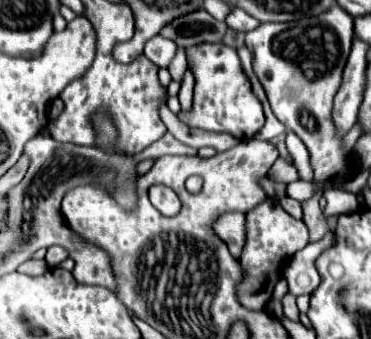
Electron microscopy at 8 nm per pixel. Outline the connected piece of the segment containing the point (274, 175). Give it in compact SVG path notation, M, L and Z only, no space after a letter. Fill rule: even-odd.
M278 157L274 161L274 165L268 171L268 177L272 181L278 181L278 183L292 183L292 181L298 181L300 179L298 169L294 167L294 163L288 161L288 159L284 159L284 157Z

